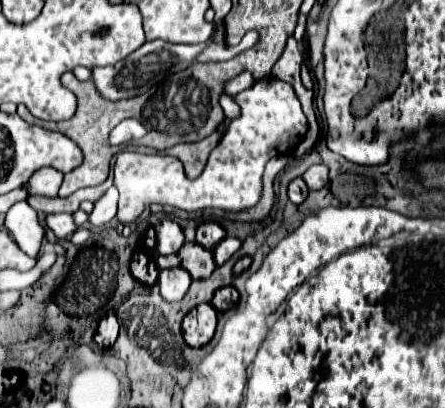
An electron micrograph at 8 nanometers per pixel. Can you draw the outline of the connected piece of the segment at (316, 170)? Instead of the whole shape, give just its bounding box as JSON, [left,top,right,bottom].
[303,163,329,189]

